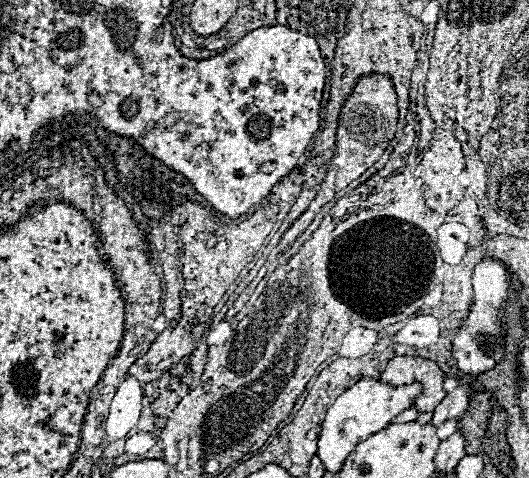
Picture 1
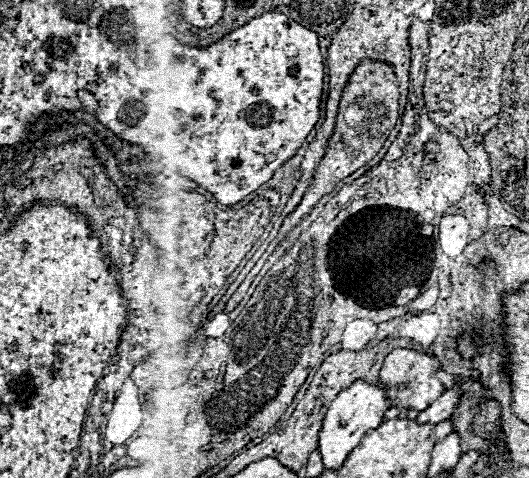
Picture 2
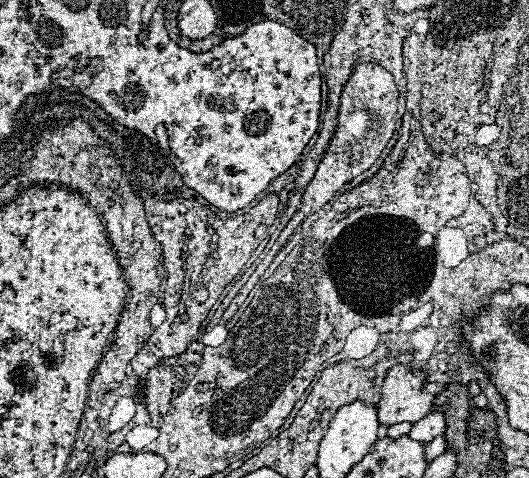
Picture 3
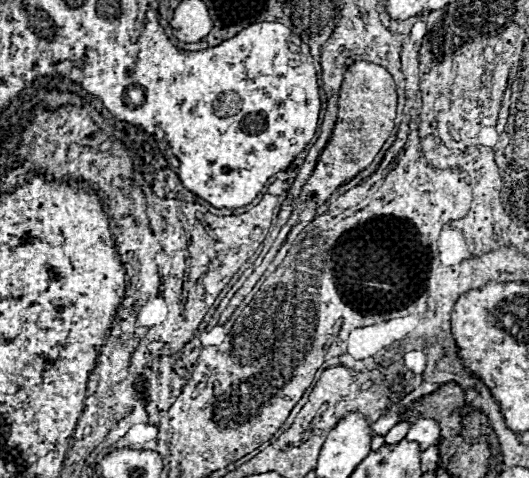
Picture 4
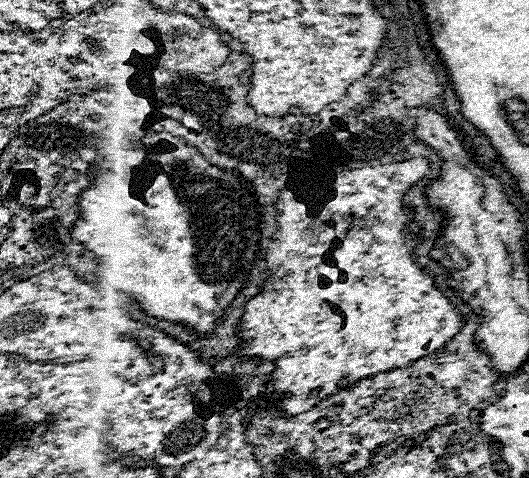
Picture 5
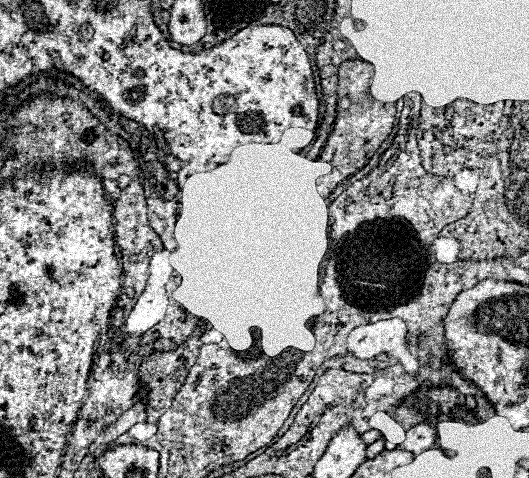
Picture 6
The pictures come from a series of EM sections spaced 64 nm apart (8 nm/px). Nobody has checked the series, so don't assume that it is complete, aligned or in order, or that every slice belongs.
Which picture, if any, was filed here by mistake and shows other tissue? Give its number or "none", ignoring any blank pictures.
5

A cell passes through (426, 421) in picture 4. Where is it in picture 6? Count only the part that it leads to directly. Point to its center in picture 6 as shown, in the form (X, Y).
(419, 439)

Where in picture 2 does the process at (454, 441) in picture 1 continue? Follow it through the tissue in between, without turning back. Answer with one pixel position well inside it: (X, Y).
(446, 453)

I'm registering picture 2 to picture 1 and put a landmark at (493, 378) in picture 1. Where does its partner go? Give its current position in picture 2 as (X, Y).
(493, 369)

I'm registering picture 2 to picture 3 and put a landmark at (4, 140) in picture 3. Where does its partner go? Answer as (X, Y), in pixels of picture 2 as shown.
(4, 149)

